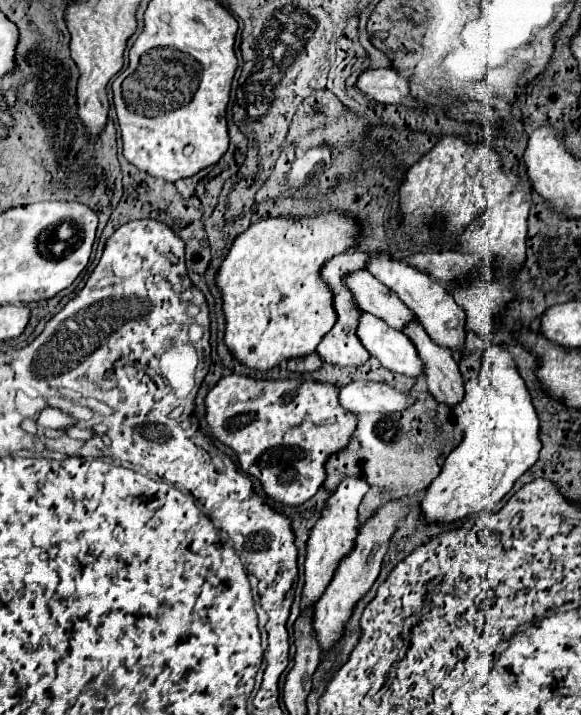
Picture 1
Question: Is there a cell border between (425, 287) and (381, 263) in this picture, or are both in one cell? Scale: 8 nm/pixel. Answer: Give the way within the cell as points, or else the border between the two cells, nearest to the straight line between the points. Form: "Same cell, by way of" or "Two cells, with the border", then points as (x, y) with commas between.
Same cell, by way of (402, 274), (391, 278)

